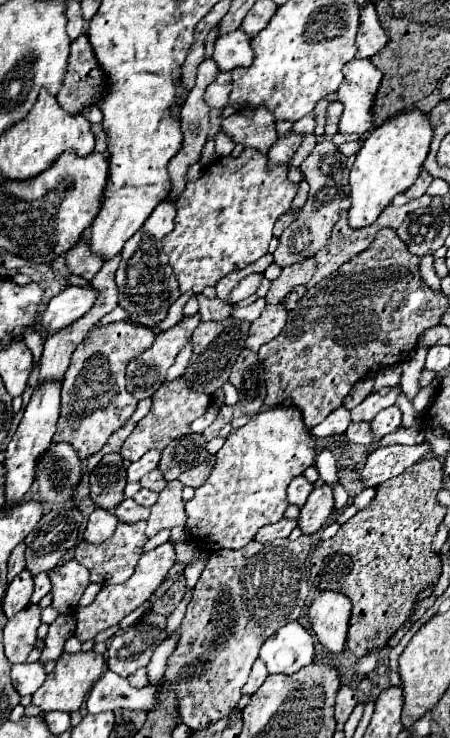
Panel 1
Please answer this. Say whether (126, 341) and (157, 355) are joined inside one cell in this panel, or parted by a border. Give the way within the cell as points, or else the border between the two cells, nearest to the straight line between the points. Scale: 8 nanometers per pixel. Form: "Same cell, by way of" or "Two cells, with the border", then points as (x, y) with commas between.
Two cells, with the border (127, 385), (125, 373), (128, 364), (136, 356), (140, 356), (140, 354), (143, 354), (152, 347), (152, 344), (156, 341), (157, 334)

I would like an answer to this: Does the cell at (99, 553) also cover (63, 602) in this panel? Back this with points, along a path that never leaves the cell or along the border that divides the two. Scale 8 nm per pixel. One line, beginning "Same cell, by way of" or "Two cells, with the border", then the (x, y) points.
Two cells, with the border (75, 559), (78, 562), (80, 562), (82, 566), (85, 566), (89, 570), (91, 583)

